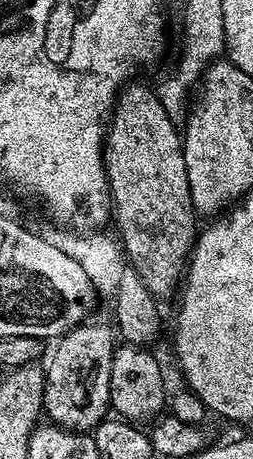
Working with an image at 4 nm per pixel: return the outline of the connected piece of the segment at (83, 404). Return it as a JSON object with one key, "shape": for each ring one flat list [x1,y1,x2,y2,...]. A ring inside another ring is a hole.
{"shape":[[84,321,67,335,60,336,49,363,45,365,43,384,44,414,56,426,86,432,97,427,110,410,112,357,117,345,114,330,101,323]]}

